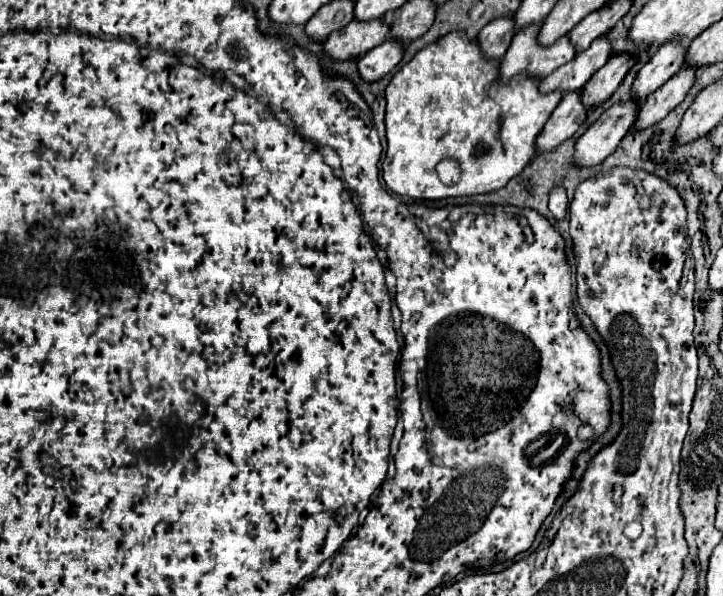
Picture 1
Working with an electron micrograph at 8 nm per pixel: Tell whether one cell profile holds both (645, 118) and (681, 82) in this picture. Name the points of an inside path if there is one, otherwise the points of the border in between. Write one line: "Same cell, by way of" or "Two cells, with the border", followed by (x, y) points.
Same cell, by way of (665, 105)

